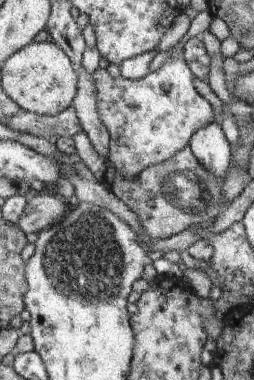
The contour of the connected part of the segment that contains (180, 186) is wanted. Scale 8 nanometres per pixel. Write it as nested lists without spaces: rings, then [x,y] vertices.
[[[189,146],[176,152],[170,160],[146,168],[134,180],[128,180],[114,171],[111,171],[109,176],[109,180],[114,182],[109,191],[136,212],[144,228],[143,239],[148,244],[148,241],[158,238],[166,240],[192,225],[209,222],[224,209],[222,188],[225,176],[216,178],[214,174],[210,174],[200,164]]]

